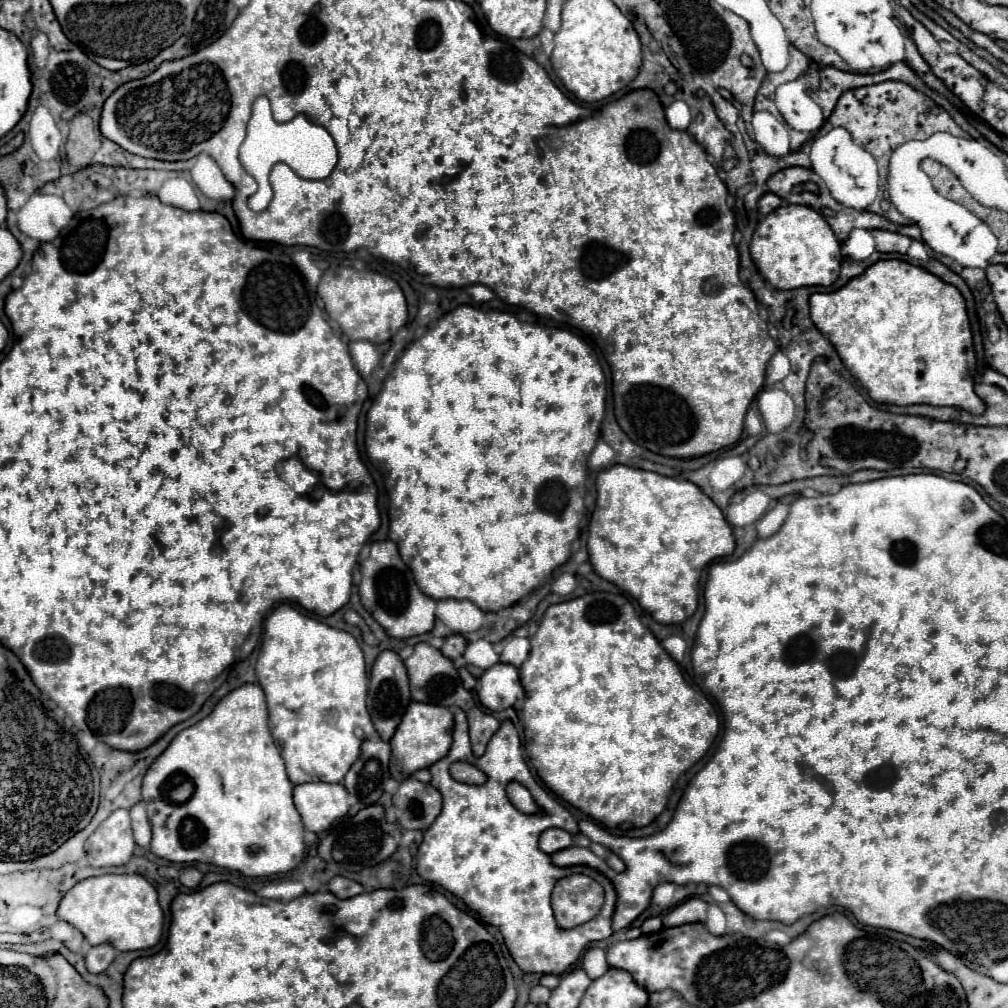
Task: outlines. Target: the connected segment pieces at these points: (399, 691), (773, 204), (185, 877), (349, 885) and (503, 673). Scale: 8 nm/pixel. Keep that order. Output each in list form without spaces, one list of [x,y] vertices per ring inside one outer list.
[[[384,650],[378,656],[378,660],[374,662],[374,666],[372,666],[370,688],[368,688],[368,712],[372,716],[372,722],[374,722],[374,728],[376,728],[378,736],[382,740],[390,742],[390,738],[394,736],[394,732],[396,732],[408,704],[410,704],[410,692],[408,692],[406,668],[392,650]]]
[[[766,192],[762,198],[760,198],[760,202],[758,202],[758,210],[762,212],[762,214],[770,214],[774,208],[778,208],[778,206],[782,206],[782,200],[778,198],[778,196],[774,196],[772,192]]]
[[[184,868],[180,872],[180,882],[186,886],[186,888],[198,888],[198,884],[202,882],[202,872],[198,872],[196,868]]]
[[[336,876],[336,878],[332,878],[328,882],[328,892],[334,894],[334,896],[338,896],[340,900],[346,900],[346,898],[362,894],[364,888],[358,882],[354,882],[354,880],[348,880],[344,876]]]
[[[494,664],[494,668],[484,670],[484,674],[478,678],[478,698],[482,706],[490,710],[506,710],[516,700],[524,698],[524,688],[520,684],[518,668],[512,664]]]

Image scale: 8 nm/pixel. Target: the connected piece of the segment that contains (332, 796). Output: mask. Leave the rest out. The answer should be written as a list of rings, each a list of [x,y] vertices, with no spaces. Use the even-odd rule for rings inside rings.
[[[300,784],[294,788],[294,804],[306,830],[320,834],[348,814],[348,792],[342,784]]]

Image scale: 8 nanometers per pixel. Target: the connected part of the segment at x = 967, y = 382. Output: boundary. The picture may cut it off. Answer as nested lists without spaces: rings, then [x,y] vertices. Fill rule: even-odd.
[[[882,260],[864,274],[852,278],[844,288],[830,294],[810,296],[810,318],[814,326],[834,344],[848,372],[866,388],[878,404],[930,404],[956,406],[972,414],[984,412],[984,402],[974,392],[976,354],[962,294],[938,276],[904,260]]]

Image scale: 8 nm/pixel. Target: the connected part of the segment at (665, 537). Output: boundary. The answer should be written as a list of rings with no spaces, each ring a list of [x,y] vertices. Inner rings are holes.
[[[620,464],[600,470],[596,488],[598,498],[588,534],[590,564],[596,574],[634,596],[660,624],[678,624],[690,618],[698,604],[698,574],[714,558],[734,552],[734,534],[720,508],[690,480],[676,480]]]

